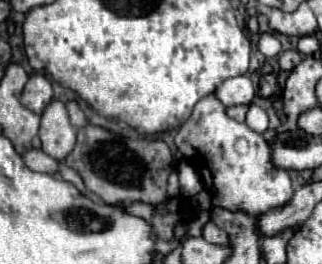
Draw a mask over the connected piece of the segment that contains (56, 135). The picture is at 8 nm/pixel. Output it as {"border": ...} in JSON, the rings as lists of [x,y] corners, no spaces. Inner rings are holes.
{"border":[[[55,100],[51,102],[43,114],[41,114],[41,150],[55,158],[57,162],[63,162],[67,154],[75,146],[75,128],[69,124],[67,108],[63,102]]]}

